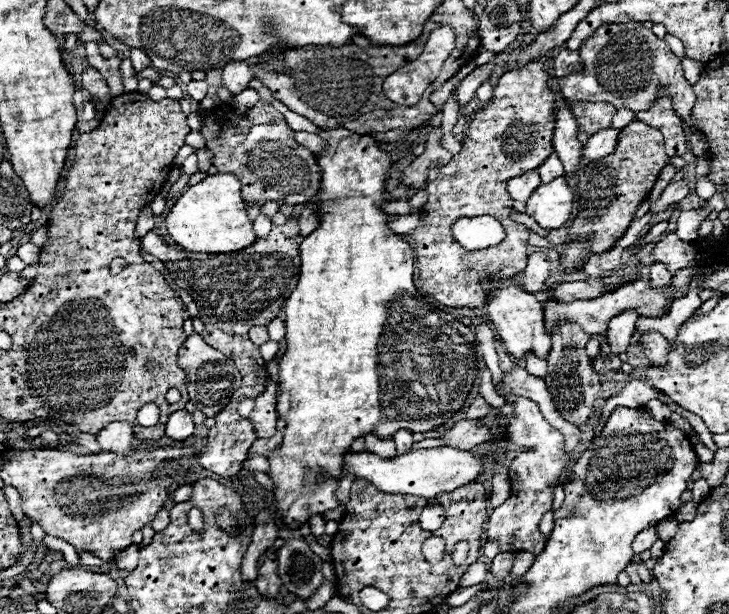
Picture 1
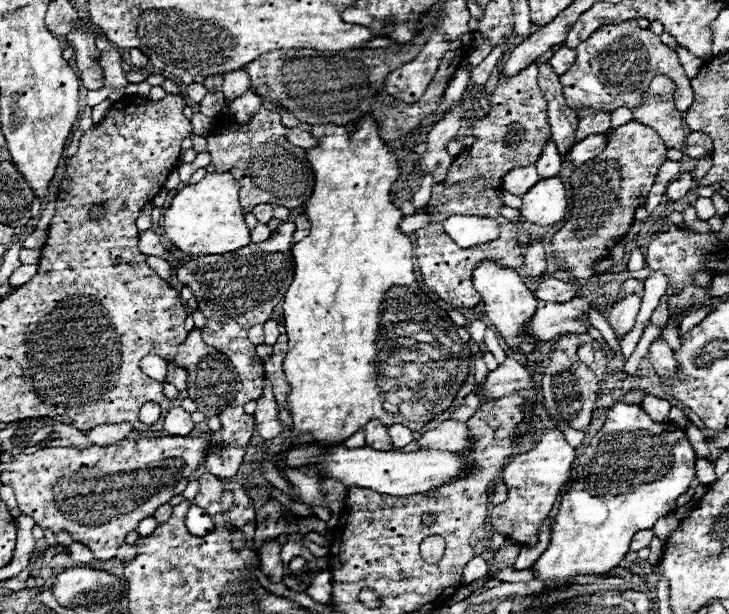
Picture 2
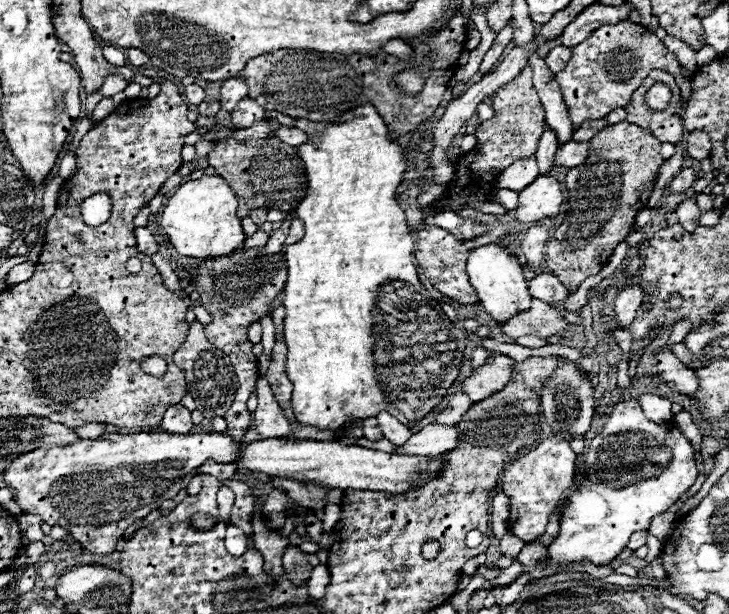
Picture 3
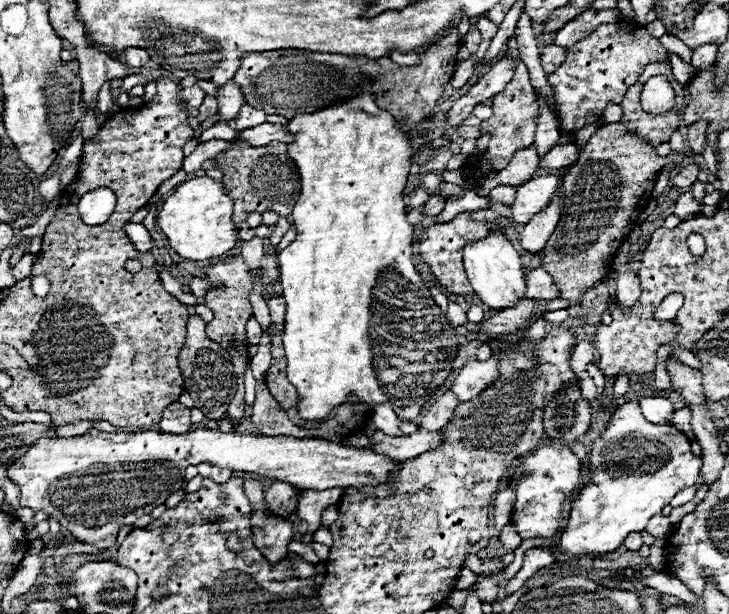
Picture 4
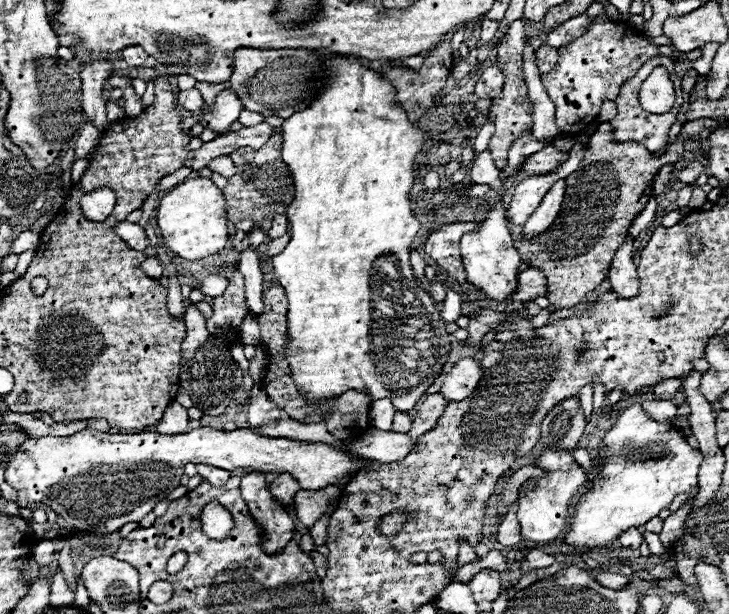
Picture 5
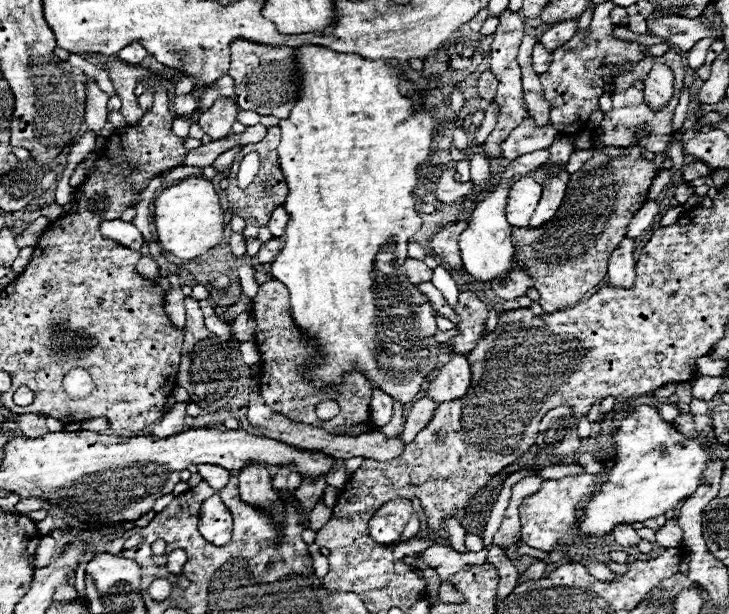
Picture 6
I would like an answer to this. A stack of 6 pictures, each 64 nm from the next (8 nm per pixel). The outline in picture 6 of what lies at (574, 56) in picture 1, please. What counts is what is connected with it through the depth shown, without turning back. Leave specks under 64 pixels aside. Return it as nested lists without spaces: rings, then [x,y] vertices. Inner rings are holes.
[[[536,44],[534,46],[534,54],[532,54],[532,60],[534,60],[534,70],[538,74],[544,74],[550,66],[550,60],[552,60],[552,52],[546,50],[542,44]]]

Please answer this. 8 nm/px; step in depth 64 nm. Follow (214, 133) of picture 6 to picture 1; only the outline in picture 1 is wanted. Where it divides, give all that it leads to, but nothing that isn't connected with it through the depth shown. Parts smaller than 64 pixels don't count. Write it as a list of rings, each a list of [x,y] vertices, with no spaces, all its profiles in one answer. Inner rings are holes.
[[[238,60],[238,62],[228,62],[222,70],[222,80],[226,84],[226,88],[230,90],[232,96],[240,94],[244,88],[248,88],[248,82],[252,80],[252,70],[248,66],[246,60]]]

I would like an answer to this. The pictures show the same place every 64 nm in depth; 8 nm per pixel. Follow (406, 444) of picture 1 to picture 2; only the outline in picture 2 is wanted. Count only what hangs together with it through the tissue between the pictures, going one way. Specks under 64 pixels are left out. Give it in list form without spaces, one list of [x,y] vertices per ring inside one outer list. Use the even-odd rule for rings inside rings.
[[[394,424],[394,426],[390,426],[390,428],[388,428],[388,434],[390,434],[392,444],[394,444],[396,448],[404,448],[406,444],[410,444],[410,442],[414,440],[412,430],[406,428],[406,426],[402,426],[402,424]]]

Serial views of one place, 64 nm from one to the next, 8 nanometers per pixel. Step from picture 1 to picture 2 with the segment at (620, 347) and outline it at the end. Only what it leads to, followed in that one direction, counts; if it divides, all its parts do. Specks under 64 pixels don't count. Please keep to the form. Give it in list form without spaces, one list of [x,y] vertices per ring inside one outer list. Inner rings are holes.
[[[626,296],[624,300],[620,300],[612,306],[612,310],[608,314],[608,322],[618,338],[628,334],[634,328],[638,310],[640,310],[640,298],[638,296]]]

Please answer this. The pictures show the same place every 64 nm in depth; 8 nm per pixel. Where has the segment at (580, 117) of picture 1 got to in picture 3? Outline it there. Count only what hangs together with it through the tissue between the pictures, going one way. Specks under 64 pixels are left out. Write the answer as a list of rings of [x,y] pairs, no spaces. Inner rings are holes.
[[[596,118],[596,120],[586,120],[580,128],[575,130],[572,140],[576,142],[589,141],[592,136],[596,136],[600,130],[604,130],[608,126],[606,118]]]

